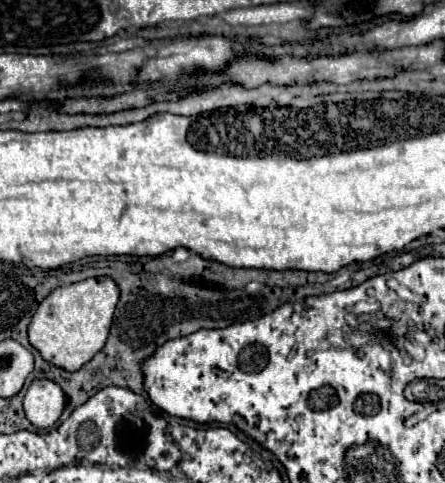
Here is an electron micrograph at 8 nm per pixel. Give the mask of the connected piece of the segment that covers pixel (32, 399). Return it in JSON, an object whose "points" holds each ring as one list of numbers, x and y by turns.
{"points":[[33,380,25,394,23,408,35,428,51,428,65,408,63,390,51,380]]}

